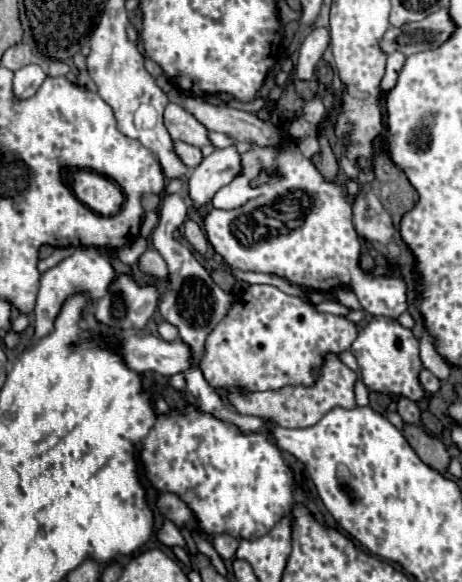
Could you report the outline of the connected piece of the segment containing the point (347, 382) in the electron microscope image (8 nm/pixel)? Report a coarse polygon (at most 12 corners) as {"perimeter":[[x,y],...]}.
{"perimeter":[[325,354],[313,386],[227,392],[239,414],[283,428],[355,408],[357,374]]}

